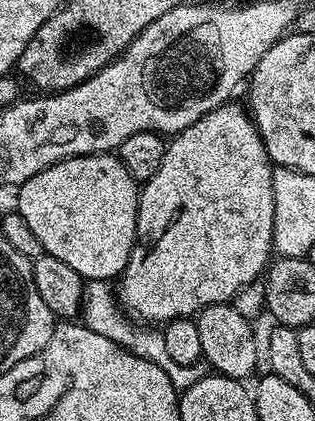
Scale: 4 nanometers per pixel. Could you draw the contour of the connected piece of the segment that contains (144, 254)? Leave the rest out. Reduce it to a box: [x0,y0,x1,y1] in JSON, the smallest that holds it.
[116,100,275,324]

